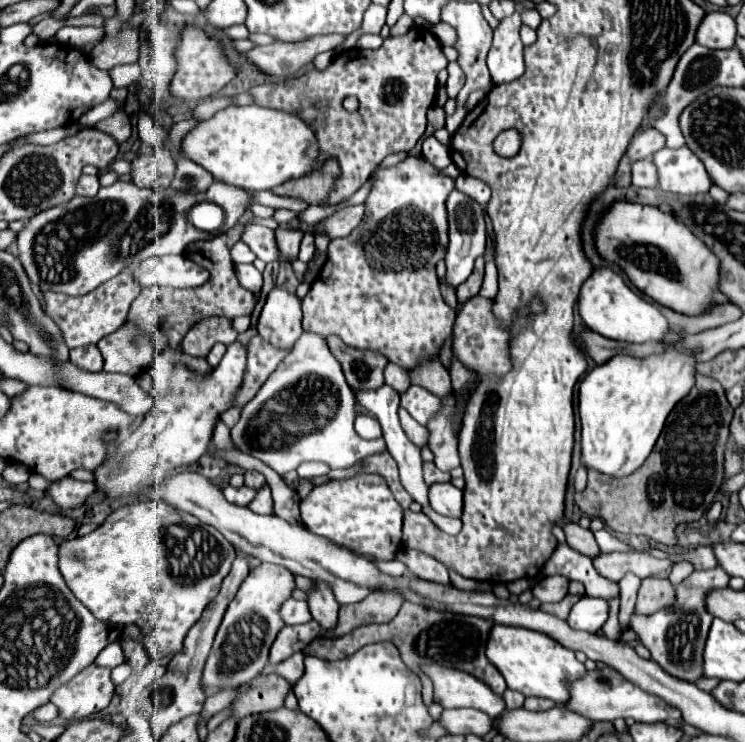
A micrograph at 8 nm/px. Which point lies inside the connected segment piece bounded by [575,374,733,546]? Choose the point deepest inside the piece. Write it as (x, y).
(679, 481)

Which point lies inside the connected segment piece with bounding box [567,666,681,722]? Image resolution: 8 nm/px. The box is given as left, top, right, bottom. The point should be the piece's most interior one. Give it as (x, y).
(603, 694)

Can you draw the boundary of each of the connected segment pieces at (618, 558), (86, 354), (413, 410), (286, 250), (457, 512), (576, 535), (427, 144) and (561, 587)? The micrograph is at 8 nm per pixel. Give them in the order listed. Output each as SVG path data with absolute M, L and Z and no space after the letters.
M647 552L599 554L597 558L593 558L593 566L603 578L613 582L619 582L625 572L633 572L639 578L647 578L647 576L659 576L673 568L669 560L657 560Z
M85 346L85 348L71 350L71 362L89 372L103 370L103 358L101 358L101 352L97 346Z
M409 386L409 390L405 394L401 394L401 406L411 414L411 418L415 422L419 422L421 426L427 426L431 422L431 418L435 418L441 412L443 400L439 396L427 392L425 388Z
M277 228L277 246L283 254L281 260L289 260L295 258L299 252L299 242L303 238L301 230L291 230L291 228Z
M451 482L445 484L433 484L429 488L429 504L435 512L449 516L449 518L459 518L463 510L463 492L455 488Z
M567 522L567 524L563 524L563 532L567 536L567 544L571 548L575 548L577 552L581 552L581 554L585 554L589 558L599 554L599 546L597 546L591 530L585 530L575 522Z
M435 136L425 138L425 142L423 142L423 156L425 156L425 160L429 160L429 164L433 164L439 170L447 168L453 162L449 148L443 146Z
M547 576L533 586L533 596L539 602L559 602L567 594L569 580L563 576Z

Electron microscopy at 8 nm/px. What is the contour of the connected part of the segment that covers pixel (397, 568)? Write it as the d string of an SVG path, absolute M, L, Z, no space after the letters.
M391 560L391 562L377 562L377 570L383 572L383 574L389 574L389 576L403 576L403 574L407 574L405 564L395 562L395 560Z

